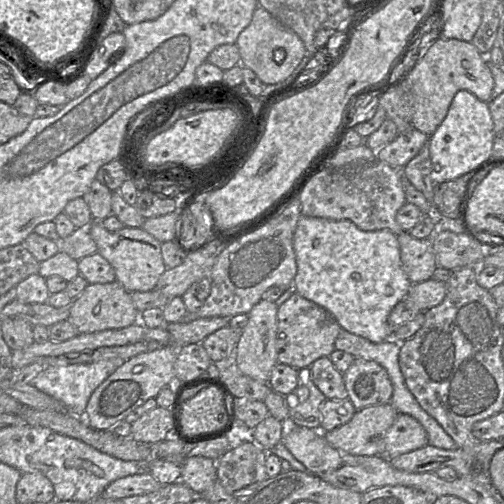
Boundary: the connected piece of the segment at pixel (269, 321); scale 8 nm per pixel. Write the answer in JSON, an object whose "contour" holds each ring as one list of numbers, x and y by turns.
{"contour":[[261,299,249,311,248,322,240,334,233,361,244,375,263,382,268,382,270,373,278,363,276,351,277,311,275,302]]}

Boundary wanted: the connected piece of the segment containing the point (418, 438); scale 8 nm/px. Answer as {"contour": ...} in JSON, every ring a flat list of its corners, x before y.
{"contour":[[398,414,386,433,383,456,394,458,427,444,428,436,422,424,408,414]]}

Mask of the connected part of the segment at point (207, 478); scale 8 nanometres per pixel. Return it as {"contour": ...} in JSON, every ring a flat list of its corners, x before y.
{"contour":[[192,456,185,459,181,479,195,495,201,494,217,480,217,460,203,456]]}

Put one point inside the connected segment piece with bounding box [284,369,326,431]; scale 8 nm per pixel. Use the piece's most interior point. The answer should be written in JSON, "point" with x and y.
{"point":[304,403]}

